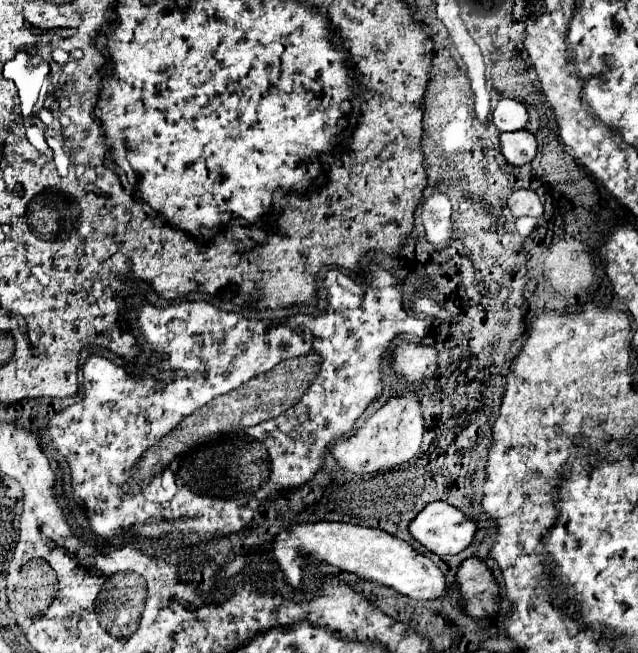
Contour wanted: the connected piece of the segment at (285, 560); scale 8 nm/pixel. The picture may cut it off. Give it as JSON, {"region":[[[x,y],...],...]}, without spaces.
{"region":[[[322,521],[322,523],[304,523],[304,525],[292,527],[290,531],[282,531],[272,543],[272,555],[276,557],[284,573],[284,579],[296,589],[300,587],[300,581],[302,581],[302,565],[306,563],[304,553],[314,561],[340,567],[340,571],[348,571],[366,581],[392,587],[394,591],[418,601],[442,599],[448,595],[448,583],[444,573],[428,557],[412,549],[410,543],[396,539],[394,535],[388,535],[380,529],[360,527],[354,523]]]}

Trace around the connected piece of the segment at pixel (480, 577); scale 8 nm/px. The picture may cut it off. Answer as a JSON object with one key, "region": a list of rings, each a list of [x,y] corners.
{"region":[[[466,559],[456,573],[460,583],[460,593],[464,597],[464,611],[472,617],[490,617],[500,611],[498,593],[500,587],[490,571],[490,567],[478,559]]]}

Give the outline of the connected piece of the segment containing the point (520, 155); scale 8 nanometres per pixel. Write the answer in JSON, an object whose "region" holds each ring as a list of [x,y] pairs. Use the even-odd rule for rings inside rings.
{"region":[[[526,129],[512,131],[512,133],[500,133],[500,145],[502,145],[502,155],[514,167],[522,167],[530,163],[538,149],[536,137]]]}

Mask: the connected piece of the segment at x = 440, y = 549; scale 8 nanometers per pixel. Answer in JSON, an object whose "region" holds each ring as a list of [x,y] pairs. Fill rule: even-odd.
{"region":[[[446,501],[428,503],[410,523],[410,533],[436,555],[458,555],[478,531],[478,525]]]}

